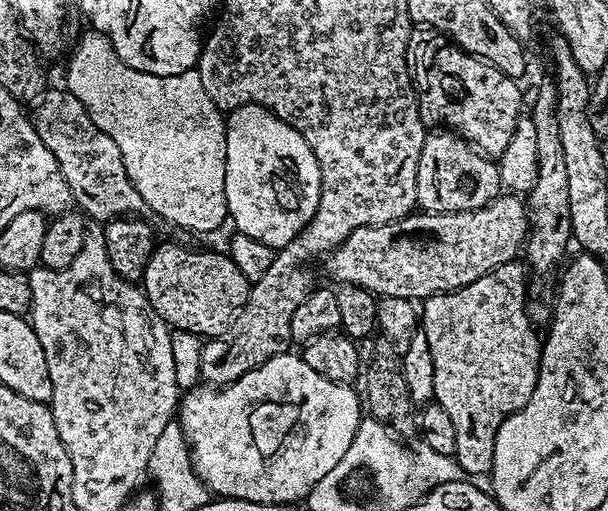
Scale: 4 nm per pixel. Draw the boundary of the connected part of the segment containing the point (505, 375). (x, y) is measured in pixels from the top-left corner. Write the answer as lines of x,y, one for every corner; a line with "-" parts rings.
510,262
500,264
498,268
493,268
485,276
481,276
475,282
467,286
457,288
454,292
438,292
427,297
419,308
419,328
425,333
427,346
431,346
431,362
435,362
435,390
433,400
440,404
443,410
447,410
447,415
451,417
451,422
455,425
455,446
457,447
456,459
459,466
470,476
481,476
492,473
493,471
493,451
495,450
495,438
499,426
511,414
518,412
531,398
535,390
537,375
541,369
541,349
543,347
542,337
537,337
537,332
533,329
533,324
529,321
529,312
526,301
527,268
524,263

